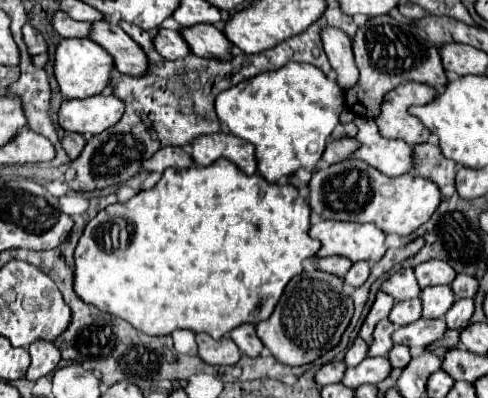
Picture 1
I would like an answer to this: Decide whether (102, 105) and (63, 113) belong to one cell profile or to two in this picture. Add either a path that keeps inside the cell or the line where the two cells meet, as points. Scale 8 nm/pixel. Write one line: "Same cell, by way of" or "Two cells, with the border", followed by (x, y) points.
Same cell, by way of (82, 114)

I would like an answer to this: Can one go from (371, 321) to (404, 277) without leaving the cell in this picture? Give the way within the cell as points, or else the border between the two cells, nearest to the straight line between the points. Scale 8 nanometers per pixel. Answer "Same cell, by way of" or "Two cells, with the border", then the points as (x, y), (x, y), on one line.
Two cells, with the border (380, 291), (389, 294), (395, 300), (395, 302)

